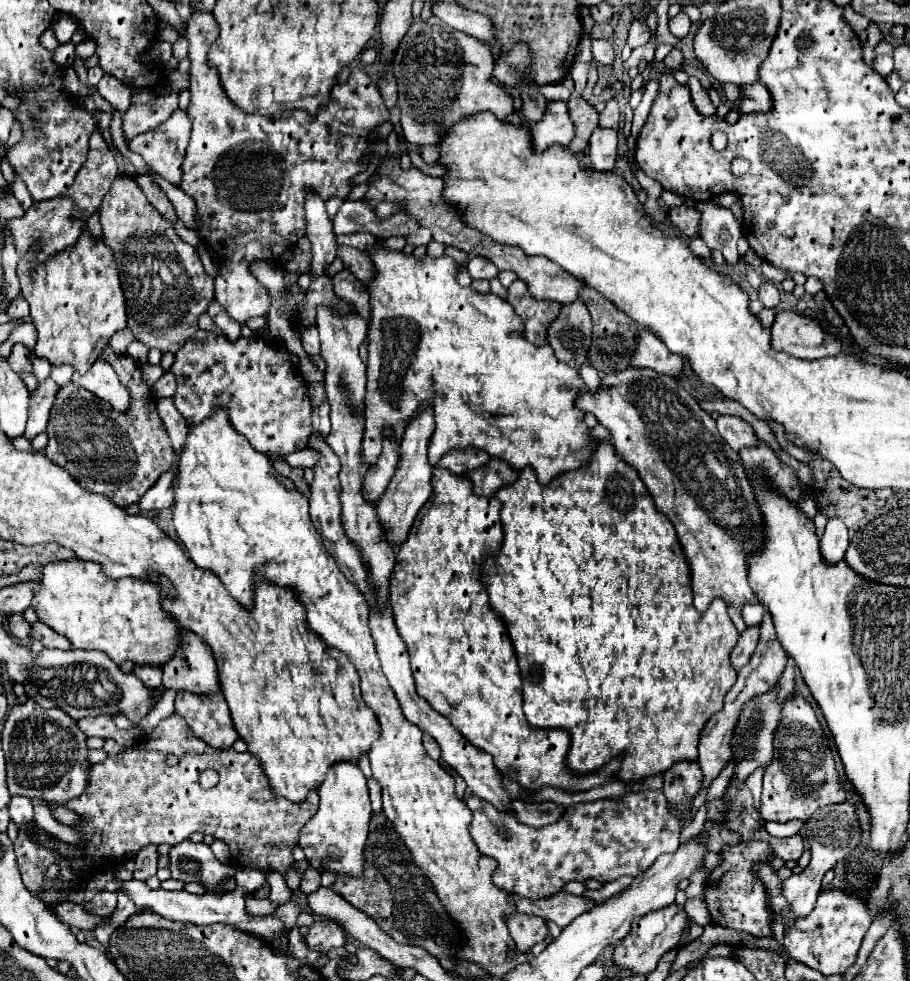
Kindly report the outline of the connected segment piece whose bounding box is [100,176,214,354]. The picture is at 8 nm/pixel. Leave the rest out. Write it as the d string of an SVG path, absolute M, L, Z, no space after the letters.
M118 176L112 182L112 188L102 200L100 206L100 224L102 224L102 240L112 250L120 284L126 298L126 314L128 314L128 328L132 330L134 338L146 344L148 348L158 348L164 352L176 354L188 338L198 332L198 318L206 312L208 302L212 302L212 276L206 274L200 256L194 246L184 244L182 238L174 232L172 224L162 218L162 214L146 200L136 180L130 176Z

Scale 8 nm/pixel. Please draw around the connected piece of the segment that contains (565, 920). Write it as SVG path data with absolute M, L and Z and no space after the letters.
M558 892L552 898L544 898L540 902L528 902L528 898L516 898L516 894L512 894L518 912L522 914L534 914L540 916L544 920L552 920L556 922L560 928L566 928L576 916L592 910L596 906L594 900L584 898L584 896L574 896L568 892Z

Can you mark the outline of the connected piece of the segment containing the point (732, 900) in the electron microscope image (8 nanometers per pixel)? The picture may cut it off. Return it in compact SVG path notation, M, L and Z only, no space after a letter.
M750 840L740 844L724 844L722 864L716 870L712 870L704 882L704 902L710 910L710 918L714 924L746 932L754 938L774 938L774 912L768 906L768 892L762 880L752 870L756 862L768 864L770 860L774 860L774 850L768 842Z

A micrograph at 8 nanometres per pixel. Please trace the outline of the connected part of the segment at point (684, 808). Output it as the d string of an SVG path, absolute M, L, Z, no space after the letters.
M678 762L664 774L664 796L682 818L690 818L690 806L702 786L702 770L696 762Z

